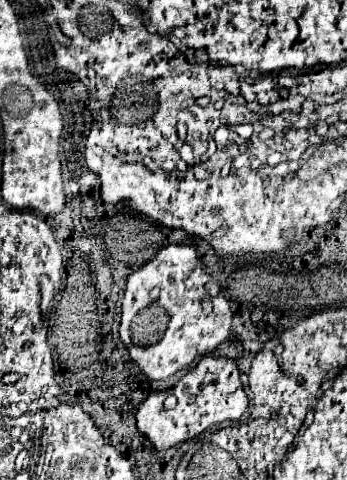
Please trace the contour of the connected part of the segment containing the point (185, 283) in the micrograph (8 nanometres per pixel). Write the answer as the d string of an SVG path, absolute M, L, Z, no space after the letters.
M170 244L162 248L154 260L128 276L120 340L128 346L130 358L142 368L148 380L168 380L196 358L214 354L218 344L226 340L232 324L229 301L220 293L212 298L212 312L204 312L200 306L204 284L210 280L212 276L204 270L194 246L188 244Z

